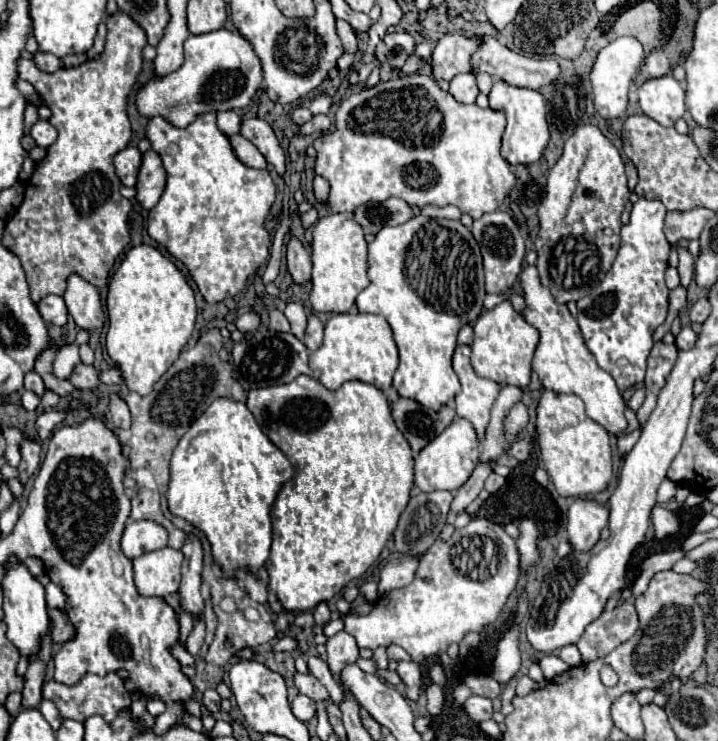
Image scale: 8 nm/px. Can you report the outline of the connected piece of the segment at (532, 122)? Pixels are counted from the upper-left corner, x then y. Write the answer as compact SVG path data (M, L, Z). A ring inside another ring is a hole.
M496 80L490 94L488 94L488 100L490 100L490 108L504 112L504 116L508 120L504 136L502 136L502 150L500 150L502 158L508 160L514 166L536 162L542 156L542 152L548 144L548 138L550 138L550 130L548 130L548 124L546 124L544 96L536 90L516 88L516 86L506 84L504 80Z

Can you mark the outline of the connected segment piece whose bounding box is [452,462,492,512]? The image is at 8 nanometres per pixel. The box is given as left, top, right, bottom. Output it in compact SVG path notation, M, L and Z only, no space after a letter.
M480 462L480 464L476 466L476 470L472 472L472 476L466 480L466 484L456 490L456 496L454 496L454 502L452 502L452 510L454 510L454 512L466 510L468 504L474 502L474 498L476 498L476 496L480 494L480 490L484 488L484 480L486 480L488 474L492 472L490 466L492 466L492 464Z

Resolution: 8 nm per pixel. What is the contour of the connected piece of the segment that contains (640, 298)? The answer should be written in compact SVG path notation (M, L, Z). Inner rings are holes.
M640 198L630 212L630 222L622 226L622 242L612 268L590 294L578 300L576 320L584 342L620 390L644 380L646 360L654 346L652 332L666 320L668 288L664 272L672 246L664 236L664 214L666 208L660 200Z

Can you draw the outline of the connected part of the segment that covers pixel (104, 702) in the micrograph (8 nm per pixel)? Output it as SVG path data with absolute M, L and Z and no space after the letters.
M108 672L106 676L96 676L96 674L86 674L76 686L64 686L58 684L56 680L48 680L42 688L42 696L52 700L62 718L72 718L72 720L86 720L92 714L100 714L106 722L112 722L116 714L124 708L130 706L130 692L126 692L120 676L116 672Z

